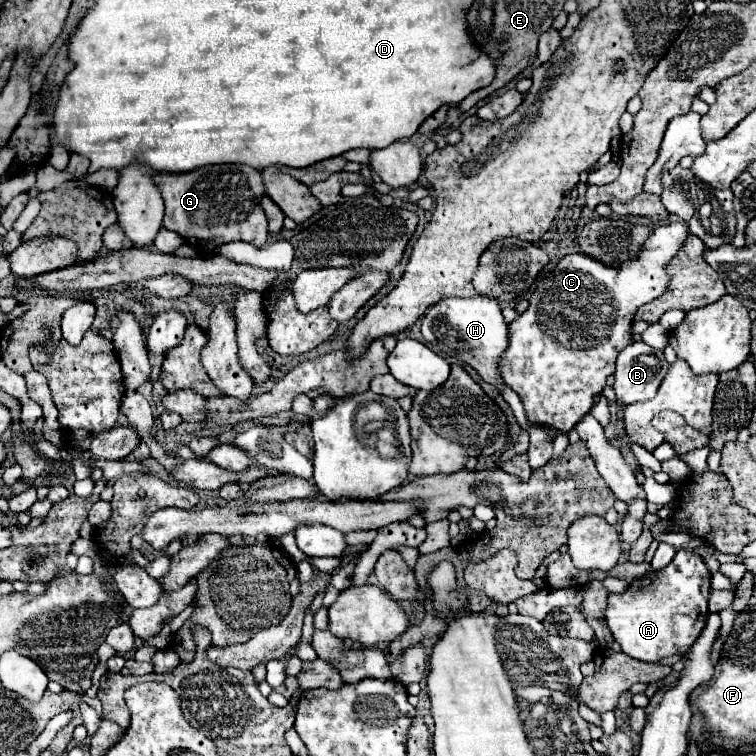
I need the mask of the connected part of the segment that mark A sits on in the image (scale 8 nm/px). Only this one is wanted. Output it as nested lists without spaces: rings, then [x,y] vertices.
[[[689,534],[689,542],[681,550],[677,550],[675,558],[663,570],[649,572],[647,576],[633,580],[623,594],[609,594],[605,620],[613,632],[613,638],[619,642],[625,654],[641,662],[659,662],[661,658],[667,658],[673,654],[685,654],[685,650],[697,640],[709,616],[707,598],[711,590],[711,572],[707,570],[705,562],[697,554],[697,548],[703,544],[705,542],[701,542],[699,536]]]

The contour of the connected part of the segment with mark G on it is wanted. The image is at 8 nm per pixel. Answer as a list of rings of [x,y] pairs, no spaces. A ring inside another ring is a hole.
[[[211,164],[183,174],[163,172],[153,178],[165,200],[163,226],[181,234],[199,252],[219,248],[233,240],[261,248],[269,240],[267,218],[261,208],[265,186],[259,170],[243,164]]]

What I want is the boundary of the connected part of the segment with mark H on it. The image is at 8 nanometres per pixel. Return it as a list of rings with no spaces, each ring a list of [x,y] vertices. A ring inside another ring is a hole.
[[[473,296],[441,300],[433,304],[423,316],[421,332],[433,352],[469,364],[497,392],[505,388],[505,382],[499,372],[499,360],[509,344],[509,324],[503,320],[499,302],[495,298]]]

